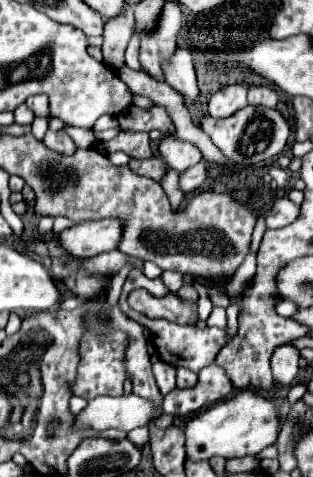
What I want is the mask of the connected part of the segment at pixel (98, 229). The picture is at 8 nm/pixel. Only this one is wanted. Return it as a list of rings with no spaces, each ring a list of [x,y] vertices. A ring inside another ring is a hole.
[[[113,217],[105,221],[85,221],[59,233],[59,241],[75,257],[95,257],[105,251],[115,251],[123,229],[125,221]]]

